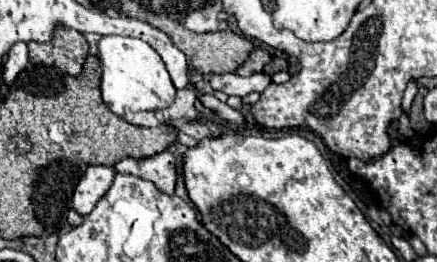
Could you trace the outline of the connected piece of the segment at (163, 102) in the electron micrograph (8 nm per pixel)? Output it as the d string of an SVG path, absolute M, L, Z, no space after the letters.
M103 36L99 42L99 60L103 68L101 94L103 102L117 116L125 116L125 110L163 110L175 100L175 86L161 60L161 56L143 40L129 36Z

